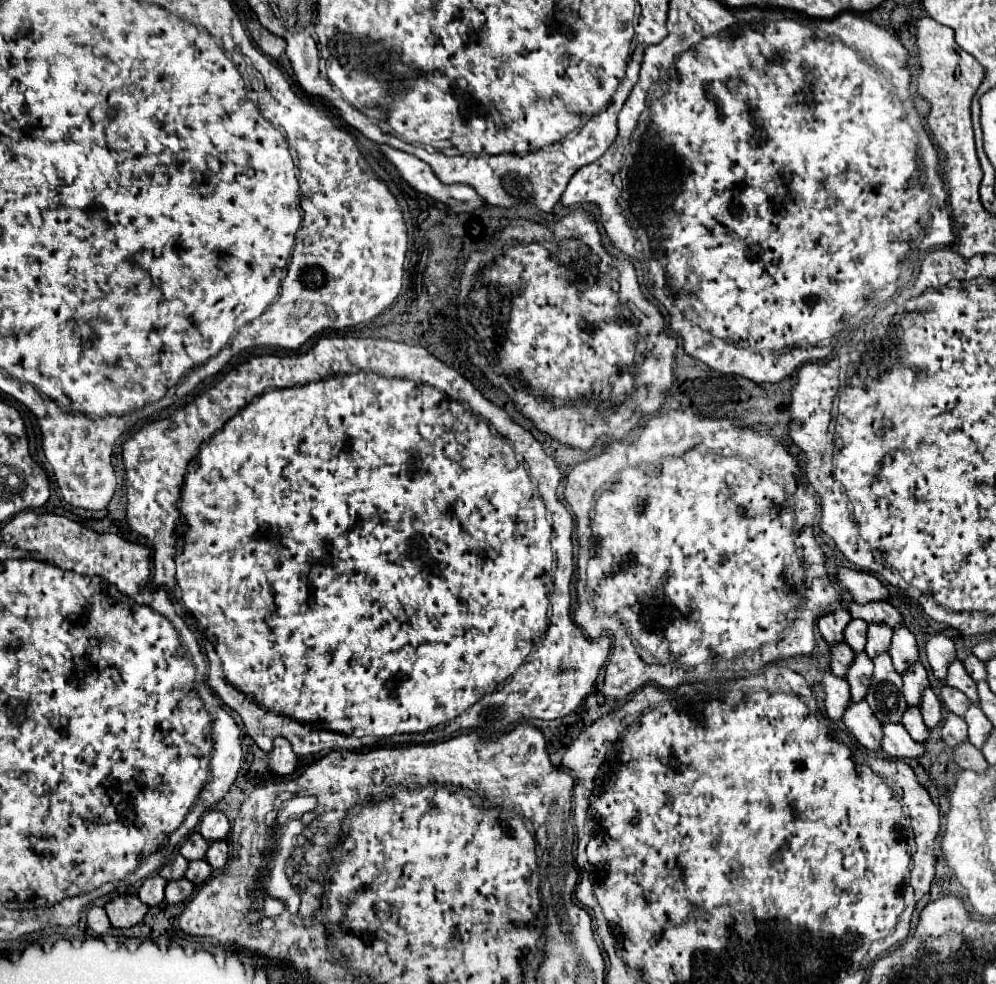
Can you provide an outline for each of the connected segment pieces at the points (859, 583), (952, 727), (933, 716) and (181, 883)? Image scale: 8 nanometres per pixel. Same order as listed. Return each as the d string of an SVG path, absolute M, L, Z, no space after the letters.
M838 568L836 578L840 580L840 586L850 590L854 600L860 602L860 604L890 600L888 588L876 576L872 576L868 572L856 572L856 570L850 570L850 568Z
M948 712L946 714L946 720L942 722L942 740L950 748L956 748L956 744L964 744L964 740L968 740L966 722L960 716Z
M930 688L924 692L920 710L922 710L924 722L926 722L926 726L928 726L930 730L934 730L934 728L944 720L944 716L942 716L942 704L940 704L940 700L936 698L936 694L934 694Z
M186 878L172 880L166 884L166 904L180 904L186 902L194 892L194 884Z

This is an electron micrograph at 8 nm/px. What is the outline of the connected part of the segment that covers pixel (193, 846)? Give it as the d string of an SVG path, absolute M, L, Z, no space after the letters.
M192 832L188 836L188 842L182 844L180 848L180 854L186 858L186 860L204 860L206 856L206 850L208 850L208 842L198 834L198 832Z

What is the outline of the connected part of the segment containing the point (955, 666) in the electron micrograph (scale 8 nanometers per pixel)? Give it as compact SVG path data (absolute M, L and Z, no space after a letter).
M956 660L950 664L948 668L948 678L946 678L946 684L952 686L952 688L958 688L960 692L964 692L972 704L978 706L978 692L976 692L976 682L968 676L968 672L964 670L962 662Z

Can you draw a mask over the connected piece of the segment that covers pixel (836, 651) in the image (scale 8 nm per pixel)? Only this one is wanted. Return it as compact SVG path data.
M842 642L842 644L834 644L832 648L830 648L830 656L832 656L832 674L834 676L840 676L840 678L844 678L844 672L848 670L848 664L852 664L852 648L848 648L848 644L846 642Z

